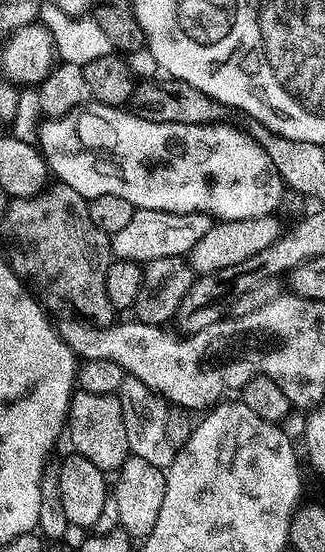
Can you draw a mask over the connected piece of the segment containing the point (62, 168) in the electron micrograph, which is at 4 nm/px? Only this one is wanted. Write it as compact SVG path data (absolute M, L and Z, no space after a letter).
M93 102L91 104L92 111L89 109L77 109L66 113L59 117L48 117L43 121L40 127L40 139L38 138L38 146L41 155L49 165L54 165L54 171L60 175L64 175L63 182L68 185L81 185L82 194L85 199L91 201L102 197L103 195L113 195L114 197L126 197L126 201L130 201L130 205L139 210L154 209L155 211L173 211L174 213L190 213L191 211L202 211L209 216L215 217L217 220L223 221L242 221L243 219L253 219L254 217L266 217L267 215L276 215L279 212L280 202L284 199L286 188L282 177L278 173L278 169L274 169L274 161L270 161L270 157L266 157L266 149L262 149L260 145L255 143L251 134L238 131L234 127L230 127L229 122L222 123L203 123L202 125L182 125L181 123L159 123L158 121L146 121L142 117L138 117L135 113L128 109L119 107L107 107L104 103Z

